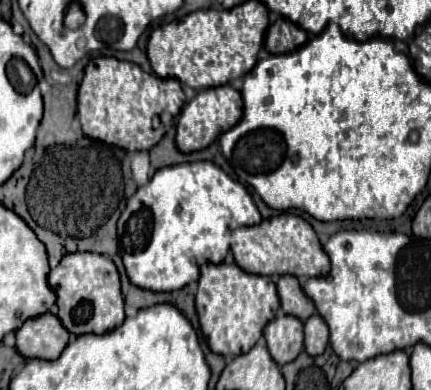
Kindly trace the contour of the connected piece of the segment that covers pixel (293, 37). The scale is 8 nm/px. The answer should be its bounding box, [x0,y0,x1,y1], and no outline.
[266,18,308,54]

